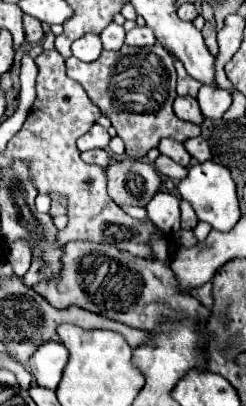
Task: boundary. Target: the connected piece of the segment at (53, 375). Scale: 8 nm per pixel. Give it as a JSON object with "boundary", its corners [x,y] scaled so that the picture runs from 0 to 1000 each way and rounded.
{"boundary":[[[179,842],[122,877],[122,916],[138,921],[154,951],[228,961],[252,911],[276,892],[276,862],[252,842]]]}

